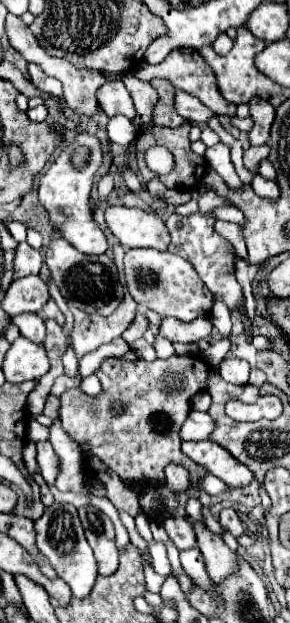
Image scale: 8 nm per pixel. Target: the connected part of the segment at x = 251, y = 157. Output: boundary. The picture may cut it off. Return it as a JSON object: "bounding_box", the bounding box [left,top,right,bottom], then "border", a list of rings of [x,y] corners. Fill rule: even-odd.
{"bounding_box":[244,144,268,172],"border":[[[260,144],[260,146],[250,146],[246,152],[244,152],[244,166],[252,172],[256,172],[256,166],[260,160],[268,158],[268,146],[266,144]]]}

